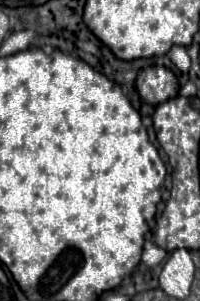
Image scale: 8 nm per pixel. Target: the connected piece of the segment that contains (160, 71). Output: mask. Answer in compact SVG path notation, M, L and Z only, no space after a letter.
M151 66L137 74L135 88L139 96L149 104L161 104L169 98L175 98L179 94L179 82L175 74L165 66Z

